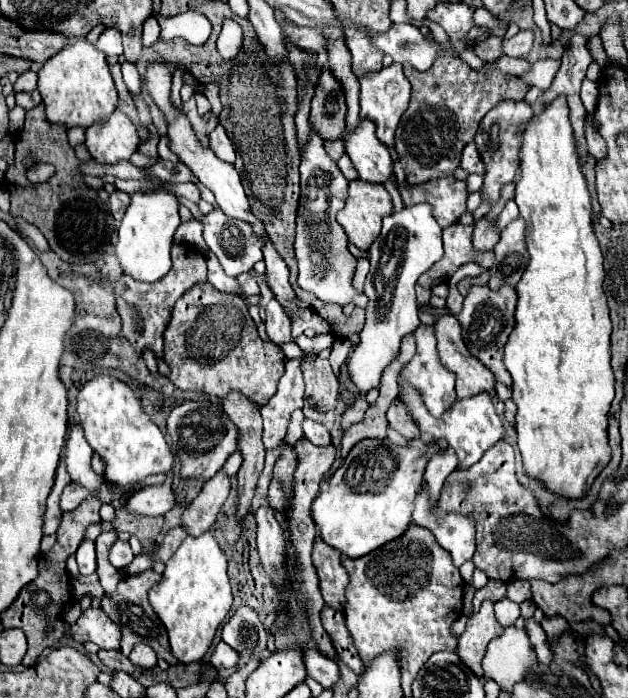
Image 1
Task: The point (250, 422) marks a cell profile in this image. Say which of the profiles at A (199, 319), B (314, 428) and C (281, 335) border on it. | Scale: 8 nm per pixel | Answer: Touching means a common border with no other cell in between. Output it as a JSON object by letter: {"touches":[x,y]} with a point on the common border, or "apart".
{"A":{"touches":[242,394]},"B":"apart","C":"apart"}

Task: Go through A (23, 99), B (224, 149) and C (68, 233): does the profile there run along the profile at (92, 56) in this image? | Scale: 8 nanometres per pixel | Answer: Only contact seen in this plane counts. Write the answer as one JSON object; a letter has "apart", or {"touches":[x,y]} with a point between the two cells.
{"A":{"touches":[40,95]},"B":"apart","C":{"touches":[49,120]}}

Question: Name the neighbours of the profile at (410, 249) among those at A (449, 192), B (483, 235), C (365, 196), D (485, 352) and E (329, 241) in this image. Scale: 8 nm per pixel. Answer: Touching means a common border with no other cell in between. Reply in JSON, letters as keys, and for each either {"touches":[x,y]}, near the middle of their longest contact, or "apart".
{"A":{"touches":[432,208]},"B":"apart","C":{"touches":[379,232]},"D":"apart","E":{"touches":[368,300]}}

